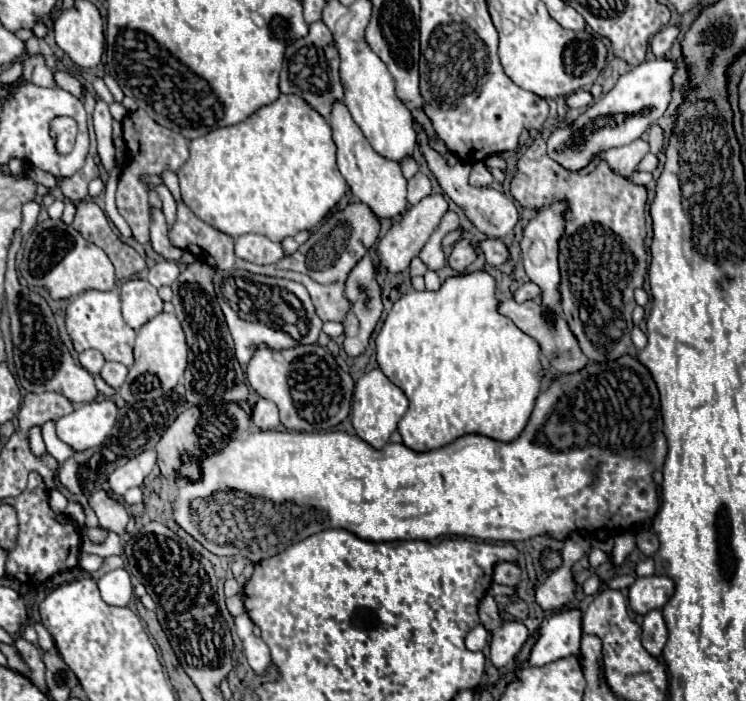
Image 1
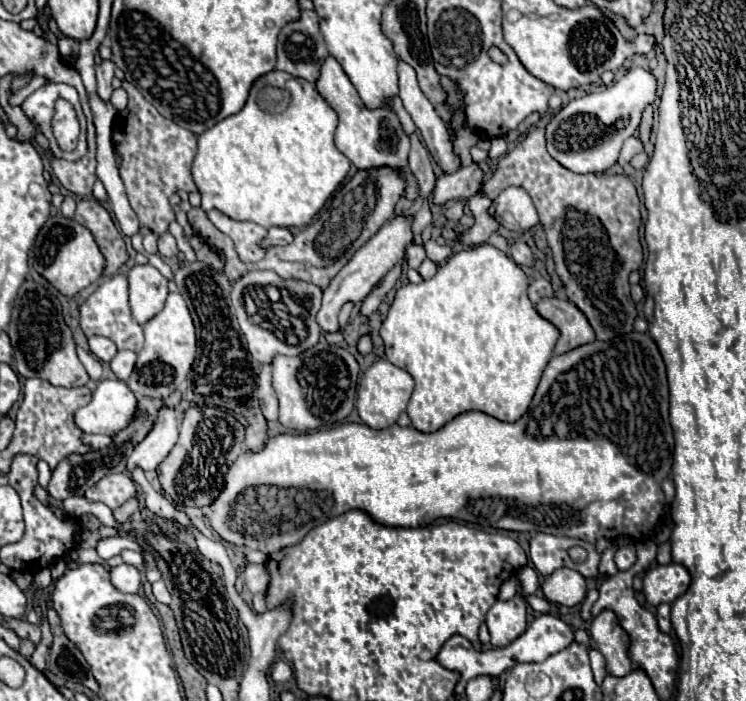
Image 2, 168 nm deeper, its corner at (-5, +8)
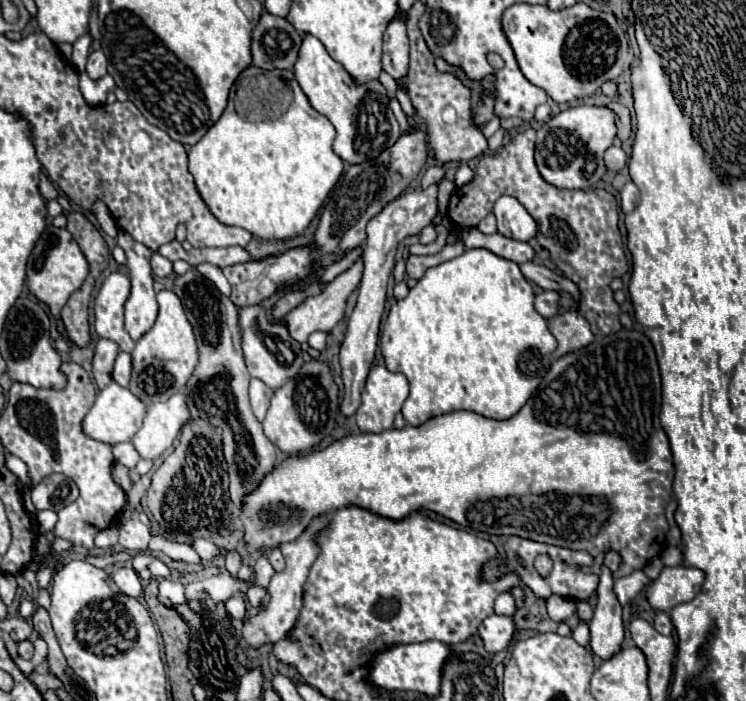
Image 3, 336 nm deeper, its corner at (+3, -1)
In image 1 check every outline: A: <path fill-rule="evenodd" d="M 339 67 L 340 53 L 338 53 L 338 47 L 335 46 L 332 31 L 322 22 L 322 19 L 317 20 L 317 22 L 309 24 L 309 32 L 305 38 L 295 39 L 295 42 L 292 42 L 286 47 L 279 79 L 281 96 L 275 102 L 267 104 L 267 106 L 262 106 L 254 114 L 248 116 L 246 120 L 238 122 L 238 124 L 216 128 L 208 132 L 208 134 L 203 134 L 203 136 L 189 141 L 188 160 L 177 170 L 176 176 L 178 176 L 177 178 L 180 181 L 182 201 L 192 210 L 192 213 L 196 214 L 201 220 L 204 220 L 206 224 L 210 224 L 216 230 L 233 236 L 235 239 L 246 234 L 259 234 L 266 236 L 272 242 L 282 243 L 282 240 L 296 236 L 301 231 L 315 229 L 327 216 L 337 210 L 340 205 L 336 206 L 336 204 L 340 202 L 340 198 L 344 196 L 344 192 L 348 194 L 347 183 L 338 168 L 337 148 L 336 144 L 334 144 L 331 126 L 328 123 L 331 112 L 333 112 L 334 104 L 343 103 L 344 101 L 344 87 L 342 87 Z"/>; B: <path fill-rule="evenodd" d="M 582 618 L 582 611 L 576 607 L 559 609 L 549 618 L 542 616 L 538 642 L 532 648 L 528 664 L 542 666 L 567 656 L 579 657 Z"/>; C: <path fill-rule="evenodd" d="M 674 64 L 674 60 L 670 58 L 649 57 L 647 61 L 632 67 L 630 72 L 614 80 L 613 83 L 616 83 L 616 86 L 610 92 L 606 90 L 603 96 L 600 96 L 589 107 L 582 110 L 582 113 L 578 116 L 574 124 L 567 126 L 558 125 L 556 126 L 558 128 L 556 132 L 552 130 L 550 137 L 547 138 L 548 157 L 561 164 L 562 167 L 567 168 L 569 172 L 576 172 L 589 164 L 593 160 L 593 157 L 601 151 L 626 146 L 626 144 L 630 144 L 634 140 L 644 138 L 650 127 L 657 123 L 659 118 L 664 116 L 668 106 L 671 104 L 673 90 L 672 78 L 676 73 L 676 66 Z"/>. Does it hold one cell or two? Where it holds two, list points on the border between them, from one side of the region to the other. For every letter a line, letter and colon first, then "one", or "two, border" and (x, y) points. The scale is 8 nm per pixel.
A: two, border (281, 94), (297, 95), (327, 122)
B: one
C: one

